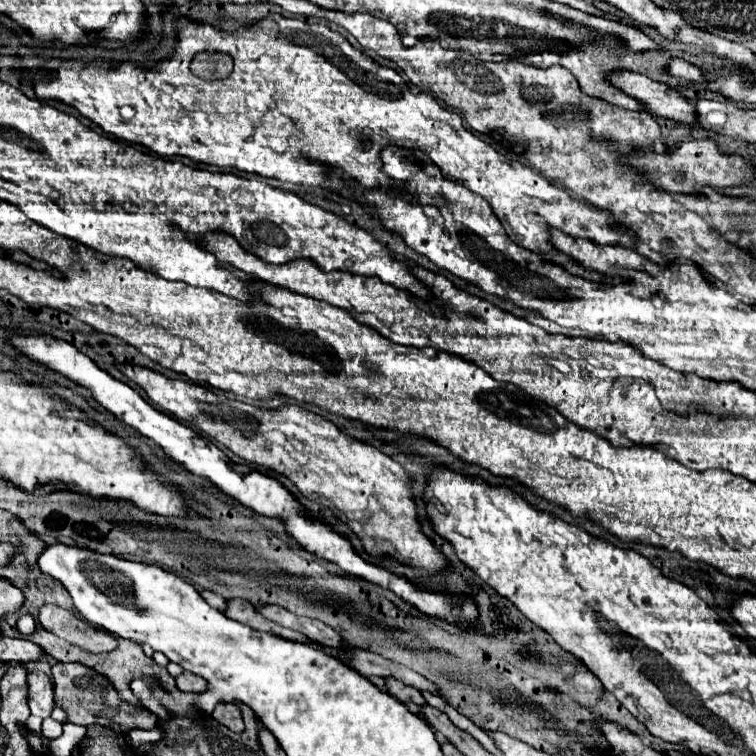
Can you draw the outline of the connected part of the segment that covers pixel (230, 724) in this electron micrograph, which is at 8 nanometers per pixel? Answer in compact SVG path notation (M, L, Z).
M218 703L212 717L222 723L224 727L228 727L230 731L236 731L236 733L242 733L244 731L244 721L242 721L242 713L232 707L230 703Z

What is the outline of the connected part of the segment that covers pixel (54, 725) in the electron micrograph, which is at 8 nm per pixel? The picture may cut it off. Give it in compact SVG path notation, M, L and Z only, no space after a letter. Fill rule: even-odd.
M52 717L44 719L44 721L42 721L42 735L44 735L46 739L56 739L56 737L60 737L60 735L62 735L62 723L54 721Z

